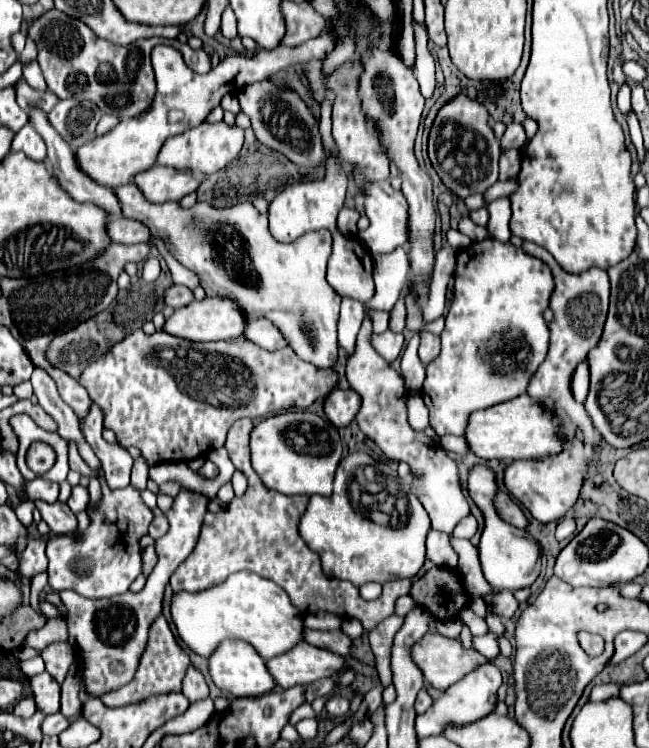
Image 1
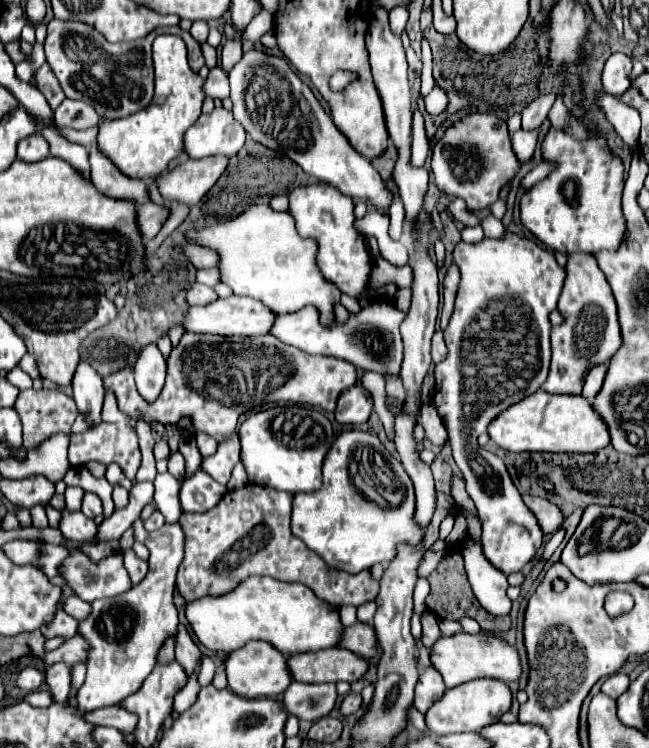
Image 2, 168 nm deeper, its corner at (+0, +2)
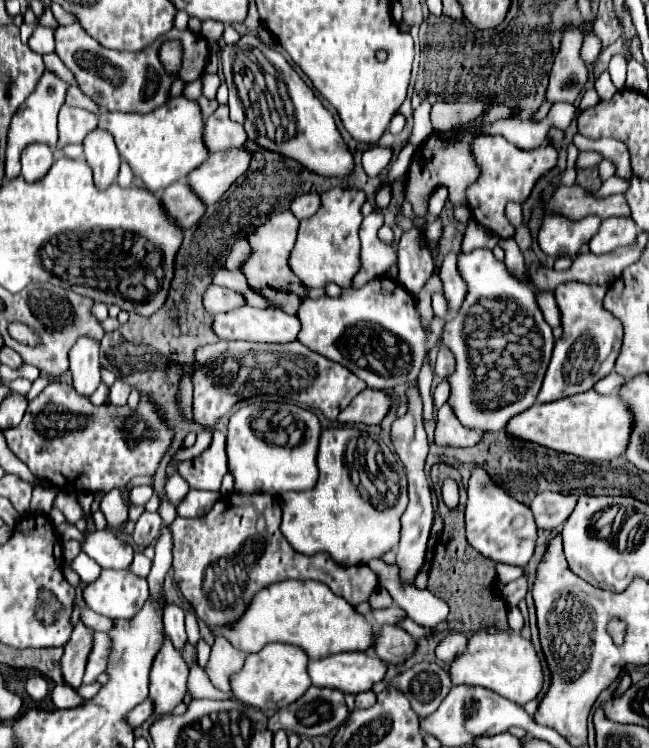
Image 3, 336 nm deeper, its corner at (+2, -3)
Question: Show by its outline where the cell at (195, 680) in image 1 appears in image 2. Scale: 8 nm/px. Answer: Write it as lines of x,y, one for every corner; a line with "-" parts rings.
179,623
177,635
175,635
175,659
177,659
177,661
185,667
185,671
191,675
193,669
195,669
195,665
197,665
197,661
199,661
199,657
201,657
199,647
193,643
187,627

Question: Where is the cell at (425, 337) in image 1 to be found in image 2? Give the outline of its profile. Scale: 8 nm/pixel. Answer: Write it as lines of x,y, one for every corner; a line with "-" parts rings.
437,331
433,335
433,349
431,349
431,355
433,355
433,363
439,363
447,357
447,347
445,347
445,341
443,341
443,333

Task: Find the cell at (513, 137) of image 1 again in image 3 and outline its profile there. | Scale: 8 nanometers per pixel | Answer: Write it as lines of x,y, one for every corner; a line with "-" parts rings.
565,26
563,42
549,74
545,102
573,102
579,96
581,88
587,82
587,68
579,58
581,42
583,34
579,30
569,30
569,26

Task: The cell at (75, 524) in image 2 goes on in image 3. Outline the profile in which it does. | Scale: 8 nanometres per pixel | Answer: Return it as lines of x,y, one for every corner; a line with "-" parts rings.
85,530
81,550
87,552
87,556
91,556
101,568
125,570
133,560
133,548
111,530

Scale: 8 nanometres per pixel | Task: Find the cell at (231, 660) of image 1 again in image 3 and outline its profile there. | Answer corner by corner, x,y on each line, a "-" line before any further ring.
279,642
265,644
261,652
247,654
243,668
235,672
235,676
231,676
231,692
237,700
255,706
263,712
281,710
297,698
301,698
305,690
311,686
311,680
307,676
307,662
307,654
297,646

